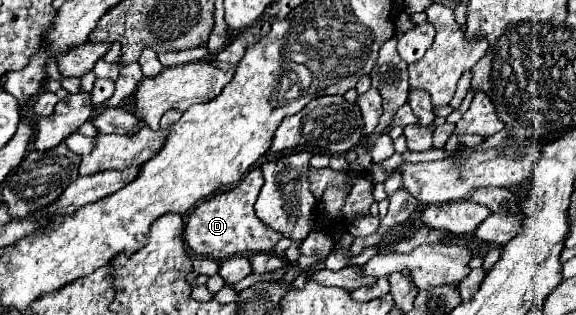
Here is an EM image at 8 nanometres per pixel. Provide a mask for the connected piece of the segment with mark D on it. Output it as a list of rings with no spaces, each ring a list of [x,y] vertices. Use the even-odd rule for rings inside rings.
[[[259,168],[249,170],[241,182],[237,182],[233,188],[217,192],[215,196],[199,202],[185,224],[185,244],[197,254],[207,258],[227,258],[233,254],[251,254],[251,252],[273,252],[275,244],[281,240],[281,232],[273,232],[267,224],[263,224],[253,204],[257,200],[257,194],[263,186],[263,176]]]

